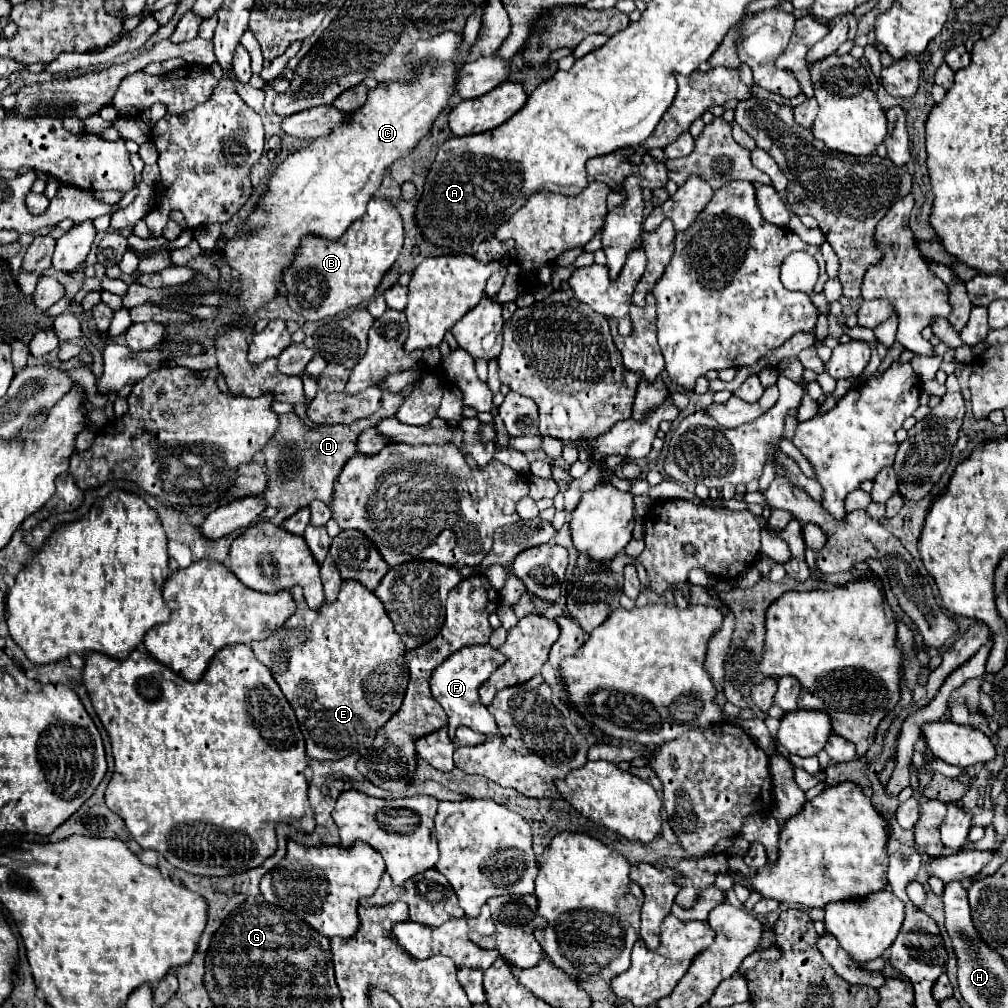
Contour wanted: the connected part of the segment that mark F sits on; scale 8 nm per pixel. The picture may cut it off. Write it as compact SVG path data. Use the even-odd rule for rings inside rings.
M483 644L483 646L469 646L469 648L457 650L455 654L451 654L443 664L439 664L433 670L433 674L431 674L431 692L449 716L449 724L447 724L449 738L453 738L453 734L459 726L467 726L467 728L471 728L475 732L481 732L481 734L501 734L499 728L497 728L495 718L481 704L477 690L505 662L507 662L507 658L499 650L491 648L489 644Z

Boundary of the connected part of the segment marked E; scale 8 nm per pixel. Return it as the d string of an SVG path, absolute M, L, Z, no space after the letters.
M343 582L339 598L333 604L323 604L319 610L305 606L301 586L293 586L291 594L297 604L295 614L267 640L251 642L251 648L255 658L271 670L281 692L293 706L307 742L307 756L313 760L341 760L369 748L377 730L399 710L409 680L403 658L405 644L393 630L393 622L385 614L381 600L359 582Z

